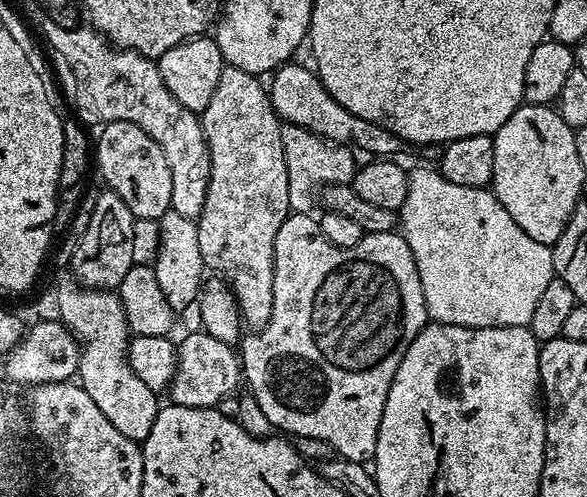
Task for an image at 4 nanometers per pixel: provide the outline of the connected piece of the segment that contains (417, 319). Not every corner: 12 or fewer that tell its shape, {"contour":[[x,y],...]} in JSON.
{"contour":[[276,231],[240,345],[283,434],[366,463],[428,323],[401,232]]}

